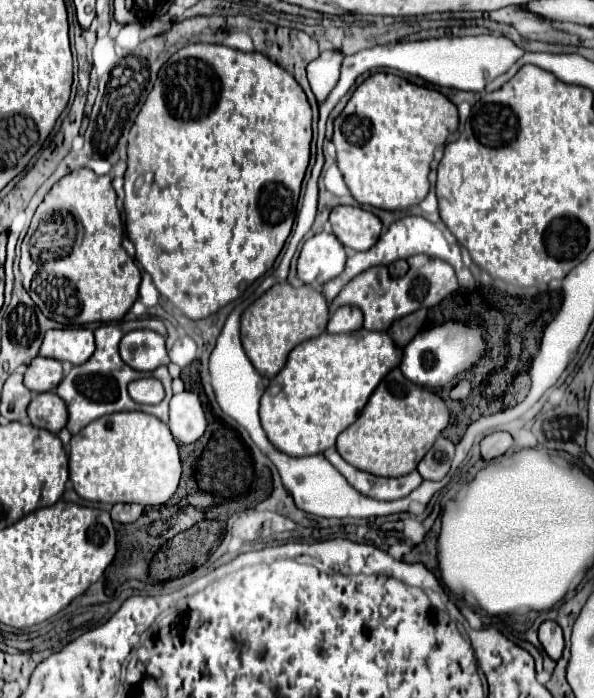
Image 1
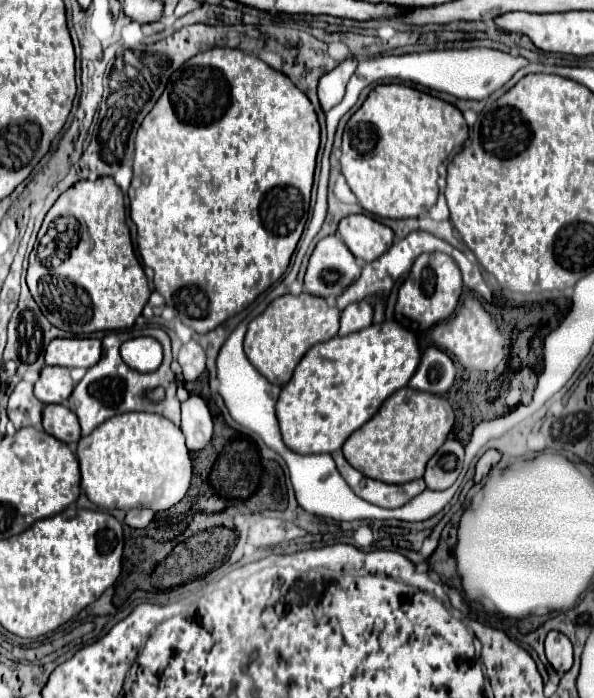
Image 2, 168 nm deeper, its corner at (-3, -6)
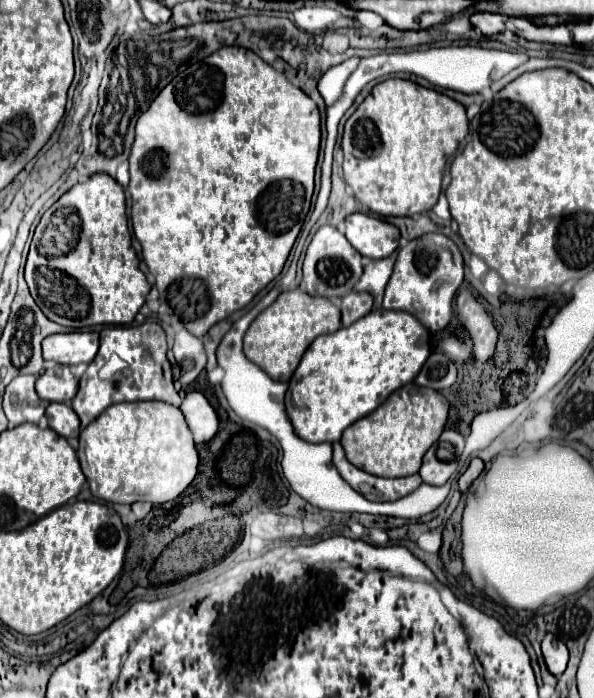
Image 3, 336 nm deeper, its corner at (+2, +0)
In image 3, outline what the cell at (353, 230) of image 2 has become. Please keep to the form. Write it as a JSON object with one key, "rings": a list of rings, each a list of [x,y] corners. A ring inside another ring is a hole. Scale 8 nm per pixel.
{"rings":[[[351,214],[345,220],[345,236],[355,250],[373,260],[391,256],[401,238],[397,226],[369,214]]]}

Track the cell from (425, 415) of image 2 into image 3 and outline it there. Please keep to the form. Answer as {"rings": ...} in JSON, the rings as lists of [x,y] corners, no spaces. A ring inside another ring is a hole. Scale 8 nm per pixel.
{"rings":[[[415,382],[405,384],[395,390],[375,412],[357,420],[341,436],[341,446],[347,454],[347,460],[381,478],[399,478],[419,472],[423,454],[439,440],[443,426],[447,422],[449,404],[437,390],[421,388]]]}

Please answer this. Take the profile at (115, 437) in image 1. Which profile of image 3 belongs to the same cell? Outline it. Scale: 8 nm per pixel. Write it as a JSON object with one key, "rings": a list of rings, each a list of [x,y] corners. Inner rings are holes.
{"rings":[[[159,400],[121,402],[101,412],[79,436],[77,450],[91,494],[117,504],[175,500],[197,476],[199,452],[181,408]]]}

